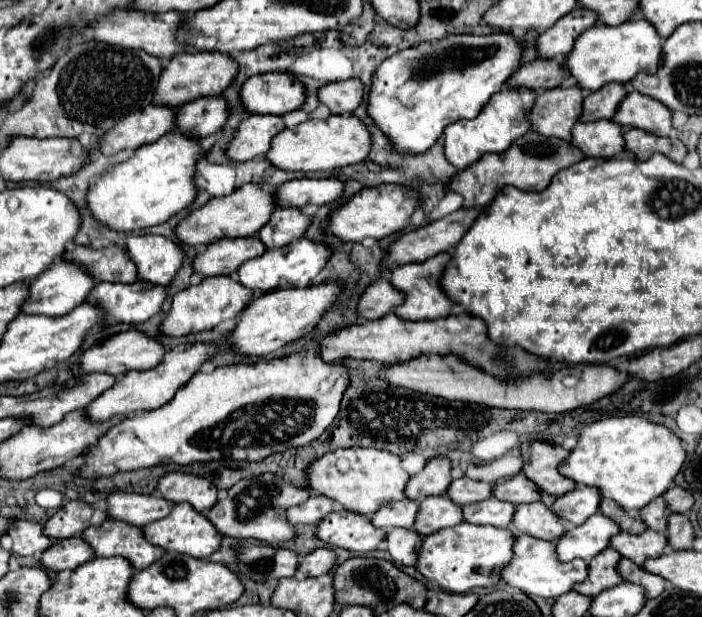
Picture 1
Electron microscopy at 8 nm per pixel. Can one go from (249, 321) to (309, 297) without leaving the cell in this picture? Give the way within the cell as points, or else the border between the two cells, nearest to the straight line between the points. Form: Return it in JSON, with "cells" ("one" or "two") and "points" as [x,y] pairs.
{"cells":"one","points":[[264,303]]}

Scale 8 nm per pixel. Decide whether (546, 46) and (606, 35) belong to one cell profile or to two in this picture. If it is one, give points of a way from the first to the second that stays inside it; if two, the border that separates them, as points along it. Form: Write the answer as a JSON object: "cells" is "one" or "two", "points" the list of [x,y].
{"cells":"two","points":[[564,63],[569,53],[573,50],[575,39],[581,33],[587,31],[589,27],[594,27],[598,22]]}

